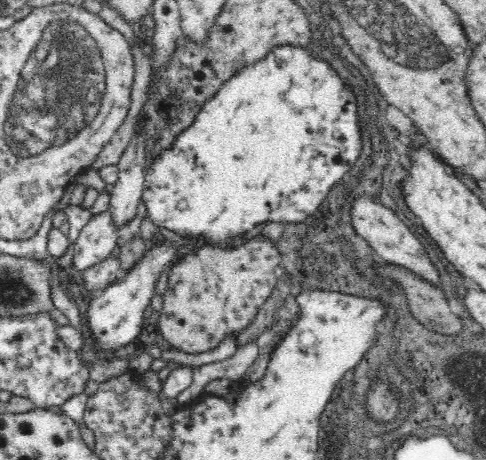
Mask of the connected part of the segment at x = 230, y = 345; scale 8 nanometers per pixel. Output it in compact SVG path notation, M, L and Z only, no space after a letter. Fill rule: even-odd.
M227 335L227 339L223 339L215 349L211 351L205 351L205 353L181 353L179 349L175 347L169 347L165 349L165 355L163 359L155 359L153 365L151 365L151 371L153 373L161 373L165 363L173 361L173 363L179 363L179 365L205 365L205 363L219 363L223 359L229 359L233 355L237 355L241 349L239 349L239 335Z

